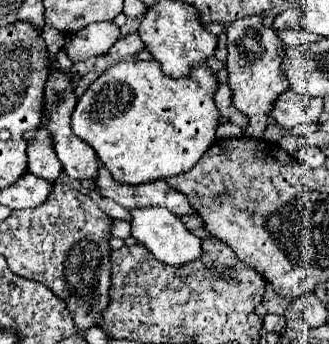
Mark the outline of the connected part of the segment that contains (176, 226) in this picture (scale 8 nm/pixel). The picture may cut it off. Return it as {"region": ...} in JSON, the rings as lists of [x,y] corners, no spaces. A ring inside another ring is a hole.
{"region":[[[142,207],[142,209],[130,209],[130,225],[132,225],[132,237],[144,245],[158,261],[168,265],[184,265],[188,261],[194,261],[202,255],[200,237],[190,233],[180,217],[170,213],[166,207]]]}

